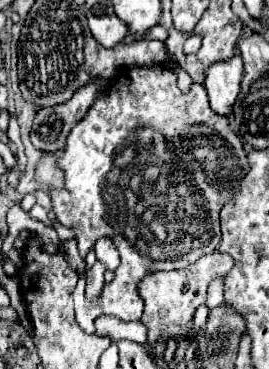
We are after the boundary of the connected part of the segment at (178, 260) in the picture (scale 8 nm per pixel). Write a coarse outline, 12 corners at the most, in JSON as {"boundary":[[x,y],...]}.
{"boundary":[[116,76],[60,152],[56,220],[120,266],[92,316],[216,250],[248,172],[206,88]]}

